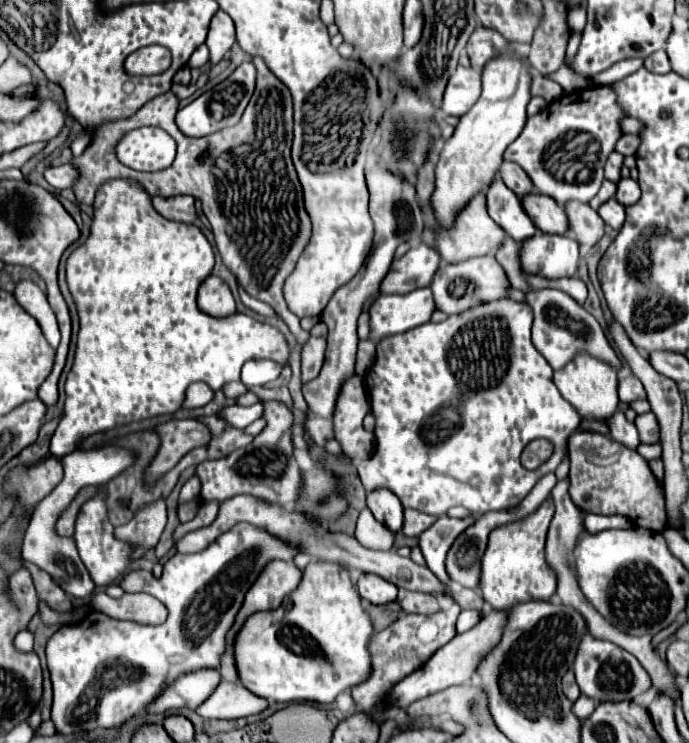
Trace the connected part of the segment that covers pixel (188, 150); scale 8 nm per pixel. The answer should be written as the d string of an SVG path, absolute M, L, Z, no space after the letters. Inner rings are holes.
M254 57L252 63L256 67L256 91L238 125L200 139L186 137L174 123L178 97L172 91L156 95L156 99L150 99L130 119L110 121L96 129L92 145L82 157L72 161L80 169L80 181L72 187L72 191L80 203L92 205L90 197L94 197L98 187L104 185L104 179L134 179L152 197L192 195L200 199L226 267L234 273L248 295L268 303L286 321L294 337L300 343L306 343L308 331L300 327L300 319L286 307L282 297L282 285L292 273L312 231L302 201L302 187L290 159L292 97L288 87L266 67L260 57ZM144 125L162 127L178 143L178 155L168 169L142 173L128 169L118 161L118 141L128 131Z

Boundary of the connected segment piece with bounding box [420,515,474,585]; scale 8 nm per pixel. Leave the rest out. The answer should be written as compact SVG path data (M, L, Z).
M442 515L430 529L426 529L420 535L420 549L424 549L424 559L428 569L446 585L450 585L450 577L444 569L446 553L454 539L474 523L474 517L464 517L464 519L452 519L448 515Z

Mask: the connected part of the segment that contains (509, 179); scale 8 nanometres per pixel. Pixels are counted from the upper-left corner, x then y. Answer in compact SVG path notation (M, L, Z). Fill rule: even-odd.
M504 161L502 163L502 167L500 167L500 179L504 179L504 185L508 189L512 189L518 197L532 193L532 189L534 189L534 185L532 185L530 177L526 175L526 171L520 165L512 163L512 161Z

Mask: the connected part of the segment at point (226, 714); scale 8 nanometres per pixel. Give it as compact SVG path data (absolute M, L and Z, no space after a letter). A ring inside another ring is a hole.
M222 681L220 687L196 709L206 719L240 719L258 715L268 707L268 701L256 697L240 683Z

